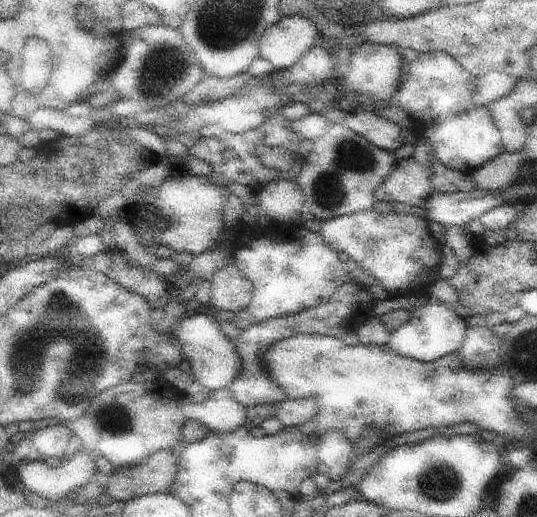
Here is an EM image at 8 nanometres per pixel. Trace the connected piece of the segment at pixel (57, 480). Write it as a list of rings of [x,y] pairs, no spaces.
[[[81,450],[71,460],[63,460],[59,467],[53,468],[43,461],[28,461],[25,466],[16,468],[16,476],[21,486],[27,486],[45,498],[57,500],[67,494],[75,486],[85,484],[85,470],[93,470],[97,474],[95,455]]]

